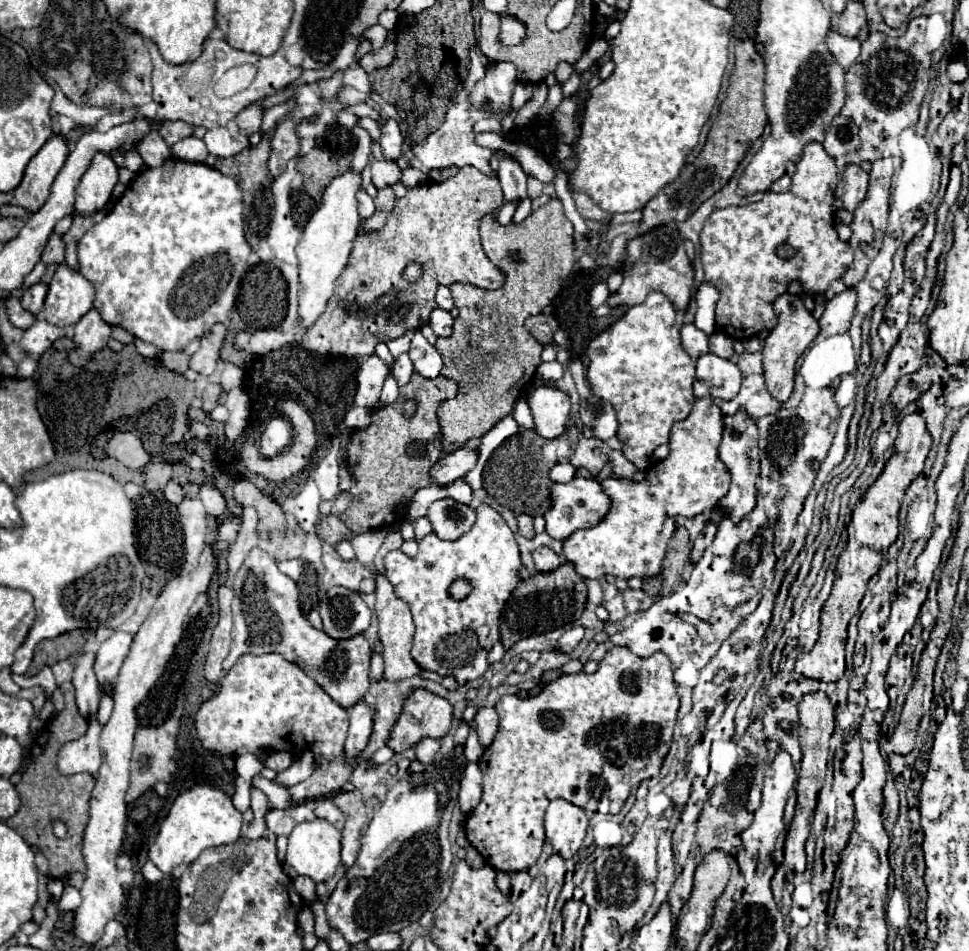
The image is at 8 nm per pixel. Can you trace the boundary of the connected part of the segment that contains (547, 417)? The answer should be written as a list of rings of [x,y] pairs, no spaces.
[[[540,385],[528,397],[534,417],[534,431],[544,439],[556,439],[566,431],[570,417],[570,397],[552,385]]]

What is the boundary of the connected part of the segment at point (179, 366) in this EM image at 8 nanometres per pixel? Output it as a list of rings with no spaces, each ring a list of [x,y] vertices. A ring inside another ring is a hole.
[[[162,353],[160,359],[168,369],[172,369],[176,373],[184,373],[188,369],[188,361],[190,361],[190,357],[186,353]]]

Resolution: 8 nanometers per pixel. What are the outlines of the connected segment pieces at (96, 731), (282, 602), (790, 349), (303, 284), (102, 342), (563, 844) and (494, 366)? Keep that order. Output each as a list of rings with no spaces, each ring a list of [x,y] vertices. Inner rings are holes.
[[[94,719],[90,721],[90,727],[86,735],[82,735],[76,741],[66,743],[58,753],[58,769],[60,773],[72,775],[72,773],[90,773],[94,779],[98,777],[100,769],[100,723]]]
[[[254,547],[234,577],[232,649],[224,661],[224,673],[244,653],[280,653],[286,661],[296,663],[308,677],[312,677],[338,705],[352,707],[368,691],[370,659],[374,651],[362,635],[336,641],[324,631],[314,629],[302,615],[298,597],[300,591],[296,583],[280,573],[278,563],[264,549]]]
[[[784,293],[774,301],[774,313],[778,315],[778,325],[764,339],[766,347],[762,349],[762,357],[764,357],[762,365],[766,367],[766,387],[768,387],[768,391],[772,393],[774,399],[784,403],[784,401],[788,401],[788,397],[792,395],[792,389],[794,389],[794,373],[796,373],[794,363],[800,359],[800,355],[810,347],[810,343],[820,333],[820,323],[804,307],[800,297],[790,295],[790,293]]]
[[[348,169],[344,175],[336,177],[324,191],[322,205],[318,207],[318,211],[314,211],[314,215],[310,217],[302,233],[302,239],[298,241],[298,247],[296,247],[296,255],[300,261],[298,315],[300,315],[302,329],[312,325],[322,315],[328,299],[332,297],[334,283],[348,263],[348,255],[358,235],[358,223],[360,223],[360,215],[356,209],[356,197],[354,197],[358,189],[360,189],[358,173],[352,173]]]
[[[90,309],[78,323],[76,323],[76,335],[74,341],[78,345],[78,349],[74,349],[70,353],[70,363],[82,367],[90,355],[94,351],[100,351],[106,347],[108,339],[110,339],[112,327],[100,317],[100,313],[96,313],[96,309]]]
[[[566,799],[550,801],[546,809],[546,841],[564,859],[570,859],[582,847],[588,829],[588,815]]]
[[[550,199],[520,225],[510,223],[502,227],[494,215],[486,215],[480,225],[480,235],[486,255],[504,271],[506,281],[496,291],[468,283],[454,283],[450,287],[460,315],[454,319],[452,337],[436,341],[436,349],[444,359],[442,375],[458,383],[458,395],[450,401],[442,401],[438,407],[442,447],[446,453],[482,437],[496,421],[512,411],[514,401],[534,377],[544,349],[528,333],[524,321],[552,303],[574,265],[574,227],[566,219],[560,199]],[[512,251],[522,255],[522,263],[510,261],[508,255]]]

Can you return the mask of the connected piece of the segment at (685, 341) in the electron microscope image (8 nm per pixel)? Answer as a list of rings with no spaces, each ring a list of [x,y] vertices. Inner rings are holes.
[[[682,325],[682,345],[686,349],[686,353],[694,359],[698,359],[700,355],[708,353],[708,335],[704,331],[700,331],[696,325]]]

